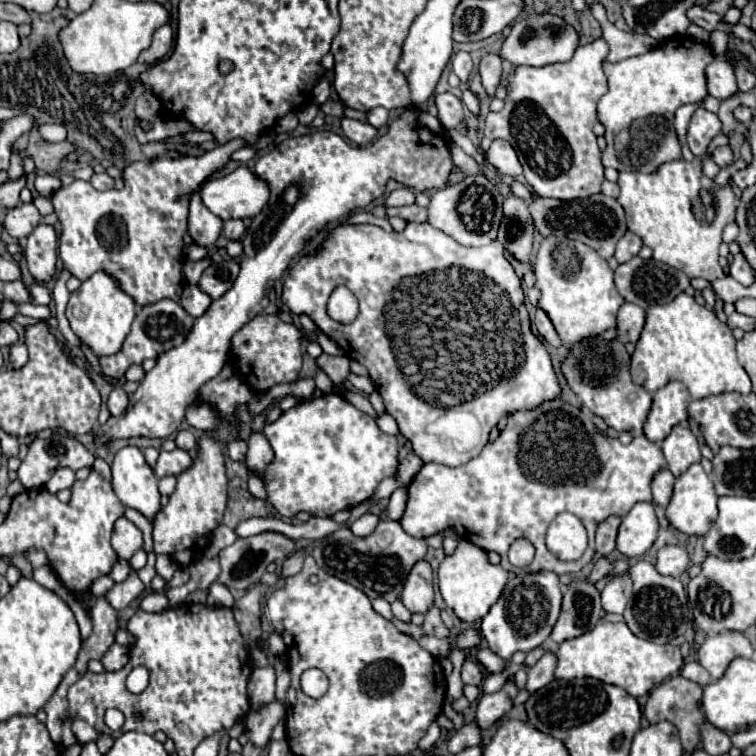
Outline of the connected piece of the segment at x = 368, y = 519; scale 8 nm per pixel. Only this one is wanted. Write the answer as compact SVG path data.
M365 513L361 515L353 525L351 525L351 531L357 535L357 537L365 537L367 533L371 533L379 523L379 515L375 513Z

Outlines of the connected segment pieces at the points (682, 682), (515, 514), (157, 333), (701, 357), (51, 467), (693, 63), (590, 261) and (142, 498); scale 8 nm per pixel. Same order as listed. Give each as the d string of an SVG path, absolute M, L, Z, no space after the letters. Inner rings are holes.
M669 677L665 679L659 687L655 687L649 693L649 701L645 705L645 717L649 719L649 723L657 723L657 721L671 721L677 729L679 729L679 737L681 737L681 745L687 753L691 753L697 745L699 745L699 723L703 721L703 713L701 713L701 693L703 689L681 677Z
M553 399L553 401L539 405L537 409L513 413L507 421L507 427L497 437L497 441L487 443L483 451L471 461L467 461L465 465L447 467L439 463L425 463L409 485L409 501L401 517L401 525L413 537L429 537L429 535L443 533L445 529L453 529L461 539L471 541L483 551L499 553L503 569L517 573L517 575L535 573L535 571L555 571L557 575L563 575L563 573L573 575L581 571L595 555L597 525L605 521L609 515L625 517L637 501L651 501L653 499L651 481L665 467L667 463L665 463L665 457L659 445L649 441L645 435L635 437L629 445L621 445L619 439L607 437L605 433L597 431L587 413L583 413L581 409L569 403L563 403L561 399ZM525 433L527 433L527 473L525 473L523 463L519 461L521 439L525 437ZM563 511L577 515L589 533L589 549L575 563L559 561L545 547L545 531L551 519ZM519 537L525 537L535 545L535 559L531 565L523 569L513 567L507 559L507 551L511 543Z
M161 299L155 305L147 305L147 307L139 309L139 313L135 315L131 333L127 335L127 339L123 343L123 349L117 355L99 359L101 371L113 379L121 379L129 365L133 365L133 363L141 365L145 359L157 359L161 353L169 351L171 347L179 347L187 339L193 323L195 323L195 317L191 317L177 301L171 301L171 299Z
M681 293L669 303L651 305L645 313L647 321L631 357L633 383L655 393L669 381L681 381L687 385L691 399L703 399L725 391L751 393L751 379L737 363L735 337L713 311L697 305L687 293Z
M63 435L61 445L53 445L51 439L35 439L29 445L29 453L23 459L17 477L27 489L41 489L57 467L91 467L95 461L93 453L87 451L77 439Z
M681 35L681 37L673 37L665 43L661 43L659 47L655 47L643 55L629 57L619 63L605 63L603 69L609 79L609 91L599 99L599 105L597 105L599 121L605 125L605 139L607 139L607 149L603 151L603 165L615 167L617 171L651 173L661 163L679 159L681 145L675 137L675 131L671 131L673 113L679 105L701 103L707 97L705 69L715 59L715 55L717 53L709 45L699 43L687 35Z
M545 237L535 255L533 269L535 269L535 277L537 277L535 285L541 289L539 307L551 317L551 323L555 325L555 331L559 333L559 339L563 341L565 347L573 347L573 345L581 343L583 339L597 337L603 331L615 327L617 311L625 301L623 301L623 297L619 297L619 293L615 289L613 271L609 269L607 261L595 249L583 245L581 241L571 241L567 237Z
M133 445L119 449L111 463L111 471L113 491L117 493L121 503L153 519L153 515L161 509L161 495L157 489L159 479L147 465L141 449Z

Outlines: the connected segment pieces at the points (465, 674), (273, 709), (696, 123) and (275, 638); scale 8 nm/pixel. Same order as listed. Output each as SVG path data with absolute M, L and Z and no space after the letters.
M469 659L463 663L463 671L461 671L463 683L469 683L469 685L481 685L483 677L485 677L485 675L483 675L483 669L481 669L479 663L469 661Z
M279 701L265 705L259 713L247 713L245 727L249 743L253 743L255 747L267 747L271 731L277 727L277 723L281 723L281 719L285 719L285 705Z
M699 105L689 121L689 131L687 131L687 145L693 151L693 155L703 157L709 141L719 133L721 133L719 117L707 111L703 105Z
M271 633L271 635L269 635L268 644L270 652L275 656L279 656L287 652L287 646L277 633Z

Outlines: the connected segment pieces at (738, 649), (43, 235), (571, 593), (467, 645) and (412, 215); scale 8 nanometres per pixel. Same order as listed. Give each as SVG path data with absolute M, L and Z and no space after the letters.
M739 631L709 635L699 645L699 663L711 673L713 679L719 679L735 657L751 657L751 655L753 647L749 639Z
M39 223L25 241L23 255L37 281L49 281L57 271L57 233L53 225Z
M583 579L569 581L563 591L563 607L551 631L551 641L563 643L567 639L587 633L597 625L601 613L603 613L601 597L595 585Z
M469 627L465 629L465 633L461 633L457 637L457 643L461 645L461 649L473 649L473 647L479 647L481 645L481 637L479 637L479 631Z
M409 205L409 207L385 207L387 209L387 217L401 217L405 221L413 221L413 223L425 223L427 221L427 209L419 207L419 205Z

